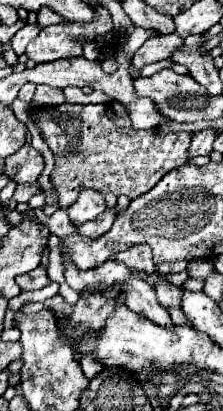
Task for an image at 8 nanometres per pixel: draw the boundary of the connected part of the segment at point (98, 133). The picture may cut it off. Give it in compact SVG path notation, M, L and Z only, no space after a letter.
M108 103L102 105L52 105L52 107L28 107L28 119L38 127L42 139L54 153L54 169L50 173L50 183L58 195L58 205L68 207L68 203L76 201L80 189L96 189L100 193L114 193L114 195L128 195L130 199L144 195L150 191L168 171L186 165L190 161L188 147L190 147L190 133L164 133L160 129L136 131L130 125L128 117L120 117L112 111Z

